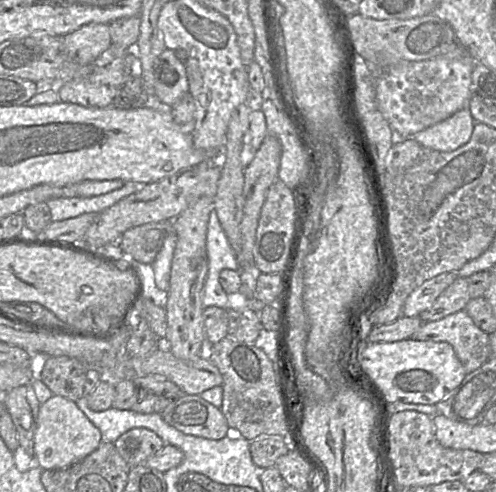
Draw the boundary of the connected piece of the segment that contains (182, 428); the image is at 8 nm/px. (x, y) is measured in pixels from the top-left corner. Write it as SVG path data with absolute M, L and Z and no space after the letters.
M180 394L161 412L163 420L178 431L191 436L219 440L228 433L220 410L200 395Z

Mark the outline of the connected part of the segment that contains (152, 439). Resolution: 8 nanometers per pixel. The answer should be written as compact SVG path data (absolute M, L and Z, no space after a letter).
M133 428L122 434L113 444L129 467L144 465L147 458L164 446L162 439L146 428Z

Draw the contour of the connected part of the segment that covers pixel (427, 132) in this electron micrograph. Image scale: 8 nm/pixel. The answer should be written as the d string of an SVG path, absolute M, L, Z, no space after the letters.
M468 107L409 138L426 148L440 152L452 152L470 140L474 125L475 121Z

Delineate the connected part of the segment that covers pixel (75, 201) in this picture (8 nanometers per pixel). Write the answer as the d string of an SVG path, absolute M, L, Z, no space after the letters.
M134 182L104 195L93 197L53 198L46 201L51 211L51 222L70 219L84 213L100 214L121 199L137 192L142 186Z

